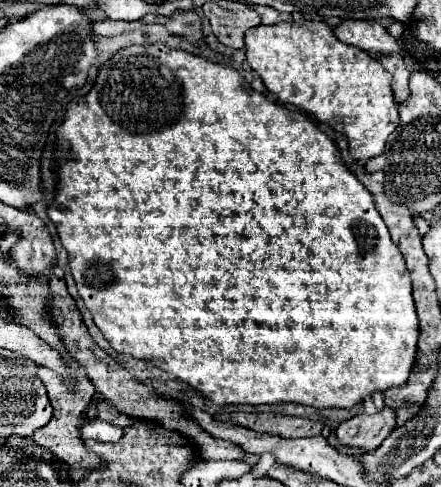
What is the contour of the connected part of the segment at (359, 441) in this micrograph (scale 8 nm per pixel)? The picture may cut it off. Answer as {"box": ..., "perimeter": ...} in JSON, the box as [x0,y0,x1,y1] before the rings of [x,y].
{"box":[337,407,395,453],"perimeter":[[[383,407],[373,415],[359,413],[351,421],[341,423],[337,427],[337,439],[347,447],[359,447],[367,453],[379,447],[391,429],[395,429],[395,411]]]}

